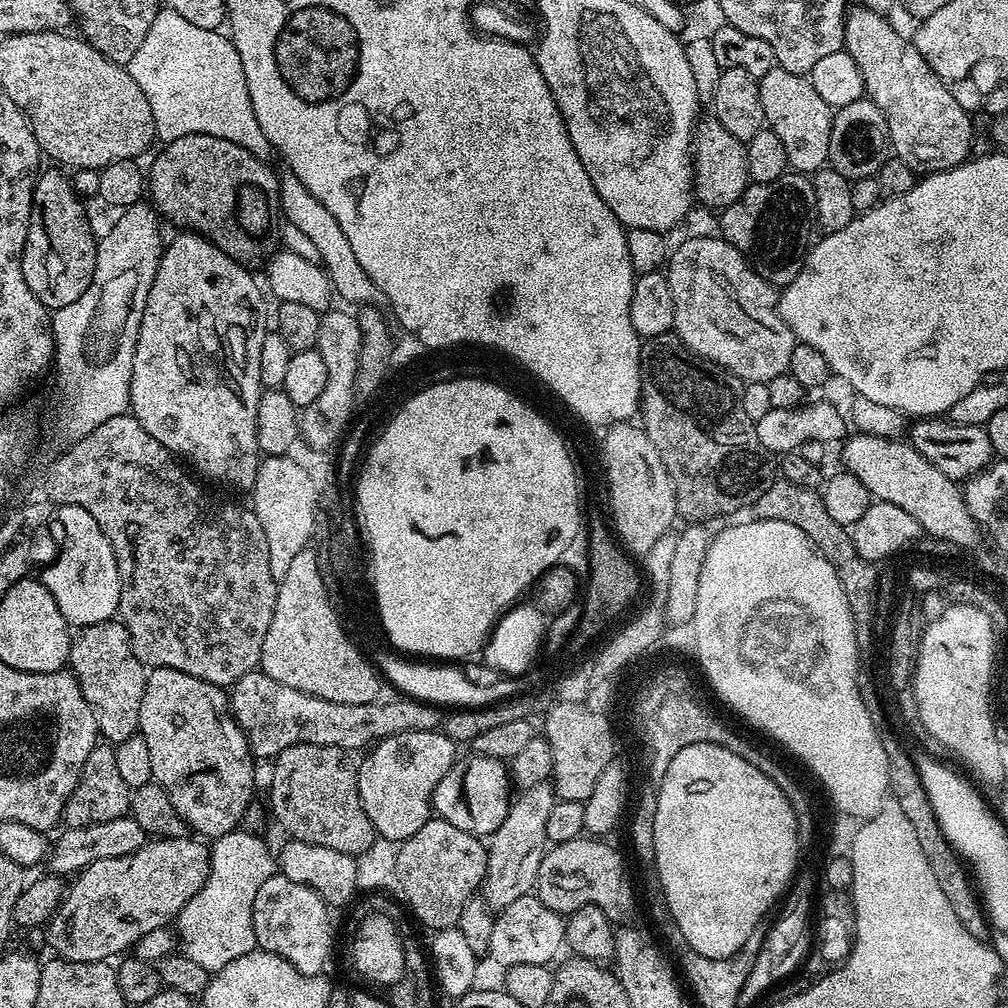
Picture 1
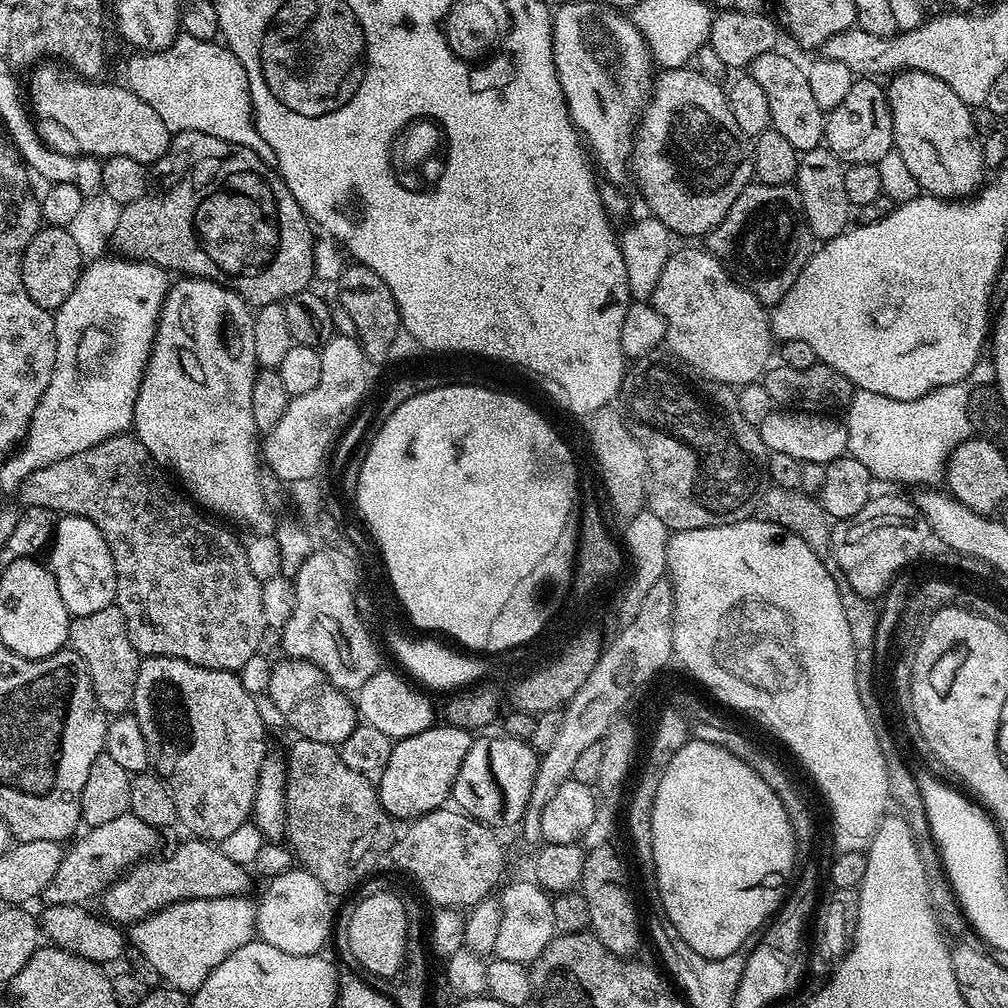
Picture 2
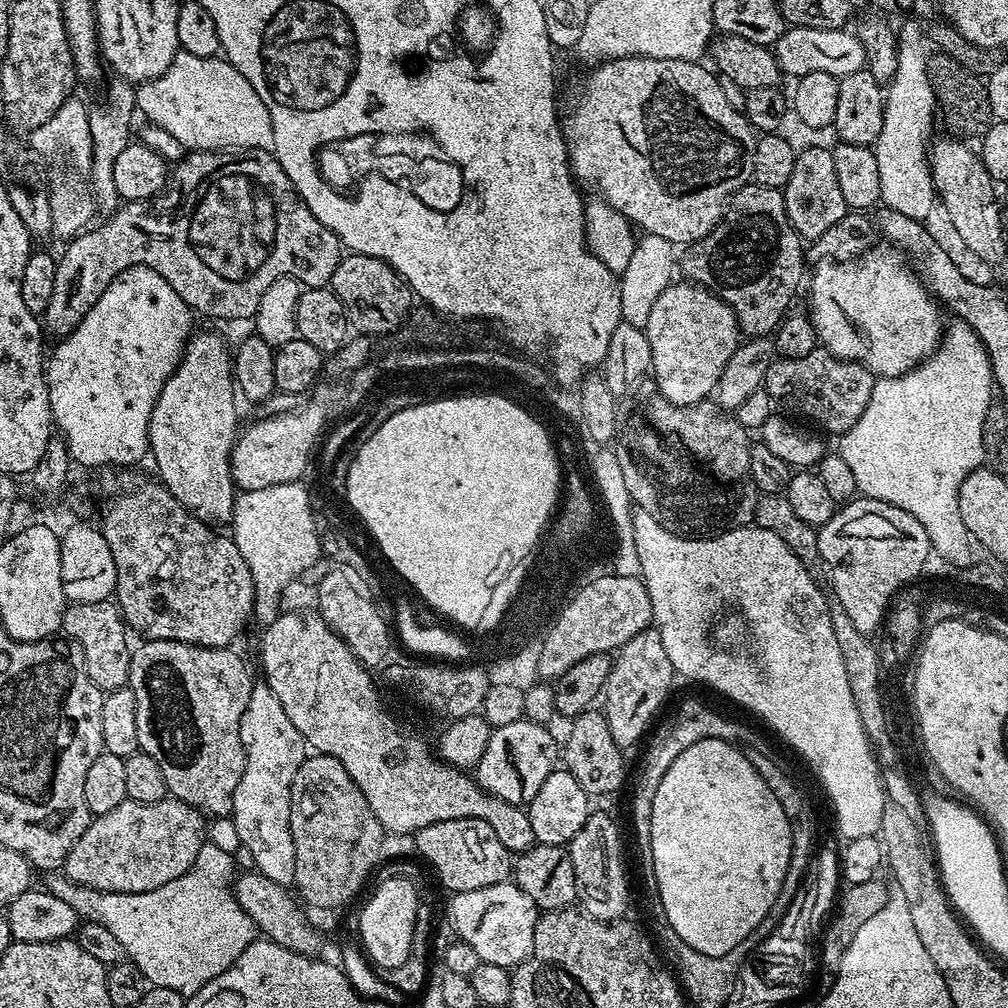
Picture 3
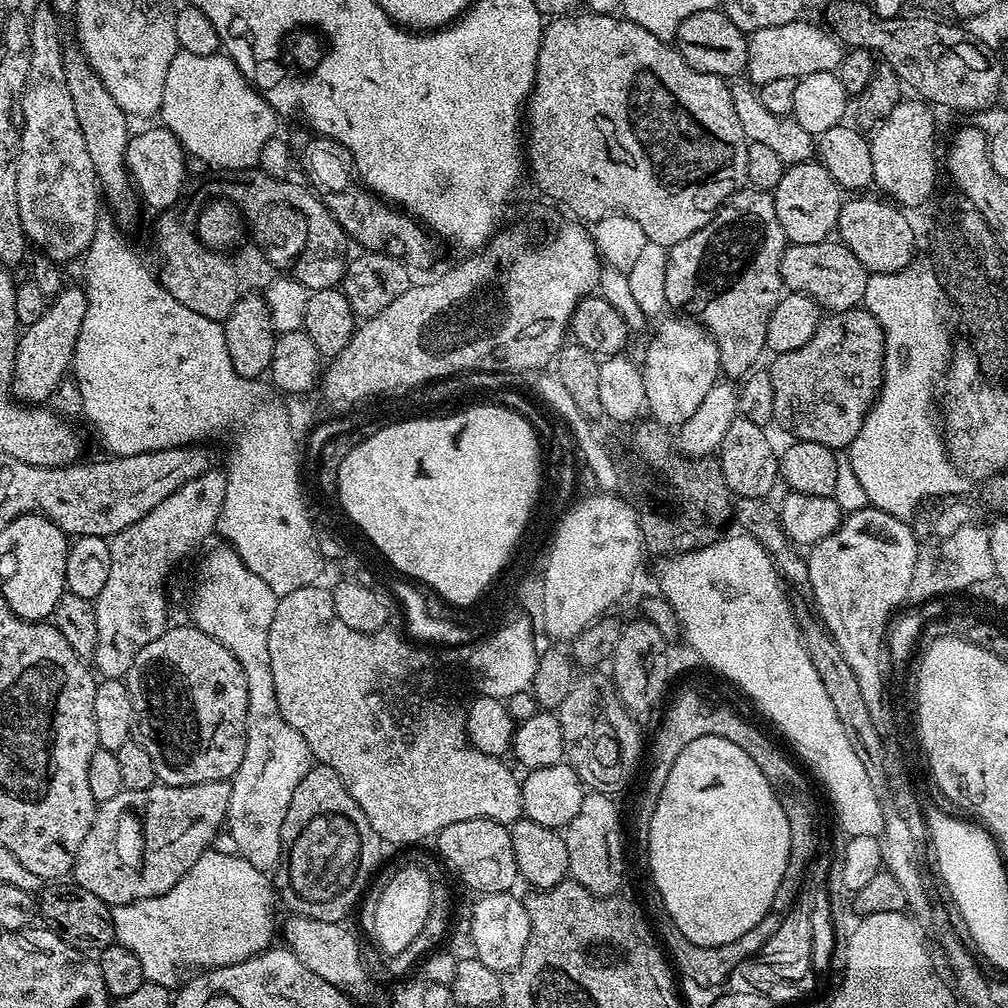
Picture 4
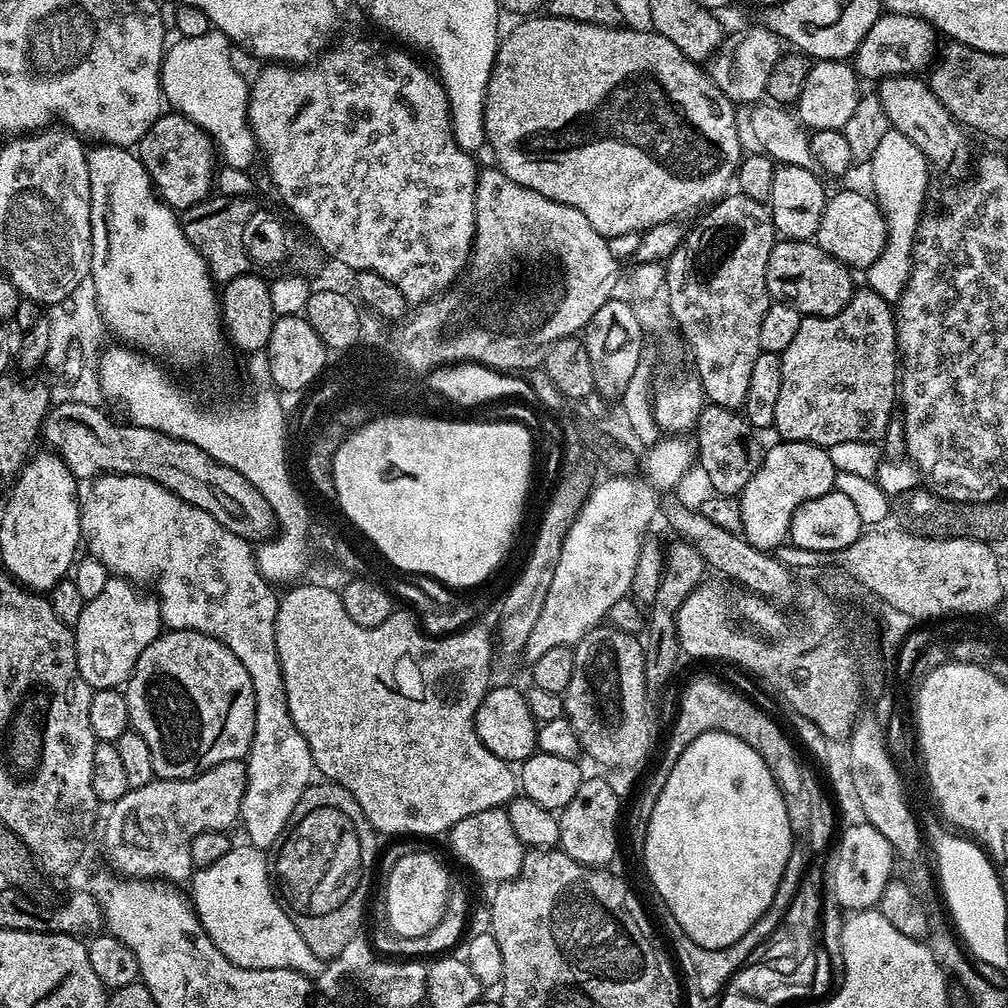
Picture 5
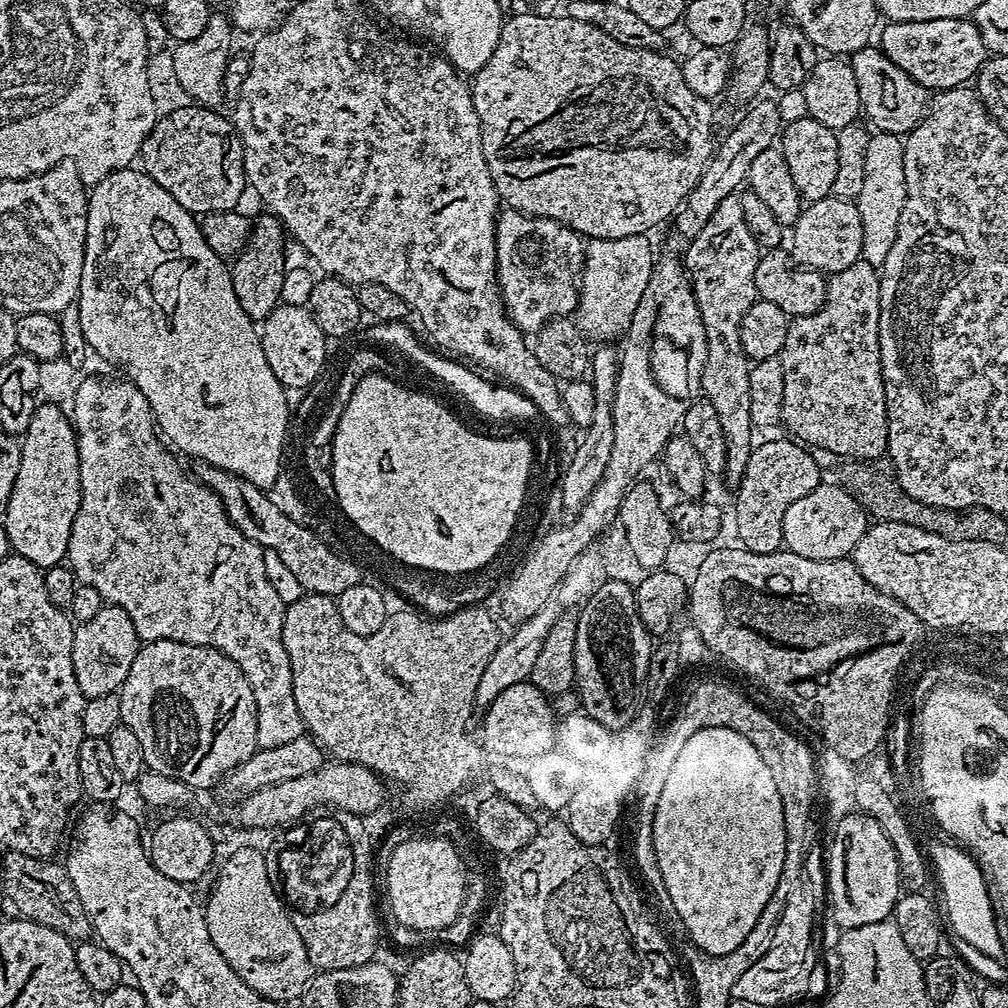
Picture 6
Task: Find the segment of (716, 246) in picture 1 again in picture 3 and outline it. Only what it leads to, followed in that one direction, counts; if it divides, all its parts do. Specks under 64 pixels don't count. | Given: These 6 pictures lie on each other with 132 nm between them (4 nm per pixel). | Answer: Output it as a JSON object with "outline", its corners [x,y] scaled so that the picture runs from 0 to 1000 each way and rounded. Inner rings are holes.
{"outline":[[[665,281],[653,292],[638,329],[647,348],[645,369],[651,372],[651,388],[670,401],[690,401],[709,390],[712,375],[720,359],[724,359],[724,351],[735,340],[736,330],[726,305],[716,296],[693,282],[678,281]]]}

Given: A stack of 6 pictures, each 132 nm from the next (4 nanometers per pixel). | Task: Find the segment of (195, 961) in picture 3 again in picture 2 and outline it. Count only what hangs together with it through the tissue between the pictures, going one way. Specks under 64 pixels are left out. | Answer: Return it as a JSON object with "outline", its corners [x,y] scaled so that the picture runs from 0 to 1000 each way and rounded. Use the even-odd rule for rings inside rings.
{"outline":[[[245,888],[221,889],[220,891],[196,891],[182,893],[150,905],[144,913],[136,913],[129,921],[129,937],[139,943],[139,948],[160,968],[162,975],[168,980],[176,980],[179,984],[189,986],[197,982],[200,974],[204,974],[213,960],[220,958],[232,942],[247,937],[254,929],[254,897],[246,894]]]}

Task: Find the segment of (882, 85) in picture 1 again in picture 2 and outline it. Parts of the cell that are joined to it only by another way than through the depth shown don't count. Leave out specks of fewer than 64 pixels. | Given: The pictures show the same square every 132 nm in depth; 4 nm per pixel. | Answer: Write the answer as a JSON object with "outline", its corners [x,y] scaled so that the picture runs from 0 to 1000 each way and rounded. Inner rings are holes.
{"outline":[[[894,69],[880,80],[881,108],[885,114],[885,142],[887,149],[899,161],[903,173],[907,173],[910,184],[920,193],[931,194],[935,198],[959,196],[977,182],[978,166],[975,159],[973,132],[968,132],[964,120],[965,108],[938,81],[927,77],[927,73]]]}

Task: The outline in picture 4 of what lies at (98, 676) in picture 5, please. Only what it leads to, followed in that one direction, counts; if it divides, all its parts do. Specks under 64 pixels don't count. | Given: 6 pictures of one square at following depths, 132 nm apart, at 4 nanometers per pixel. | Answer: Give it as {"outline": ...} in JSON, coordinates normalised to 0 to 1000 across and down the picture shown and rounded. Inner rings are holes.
{"outline":[[[221,467],[201,469],[161,495],[139,517],[125,522],[107,536],[109,569],[105,572],[105,581],[101,581],[101,589],[97,589],[93,596],[97,617],[93,663],[100,672],[108,675],[126,672],[141,641],[149,641],[149,637],[168,622],[167,587],[163,584],[163,574],[170,569],[174,560],[181,559],[212,528],[225,481],[226,474]]]}

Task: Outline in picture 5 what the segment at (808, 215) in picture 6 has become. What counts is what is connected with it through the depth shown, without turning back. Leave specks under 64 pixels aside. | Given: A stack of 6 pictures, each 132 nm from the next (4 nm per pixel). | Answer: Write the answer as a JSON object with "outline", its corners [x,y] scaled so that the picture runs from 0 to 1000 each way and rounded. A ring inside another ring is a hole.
{"outline":[[[860,189],[857,190],[829,190],[826,194],[824,191],[817,199],[815,216],[808,235],[809,242],[843,268],[859,268],[875,252],[875,244],[879,244],[879,222],[873,203]]]}

